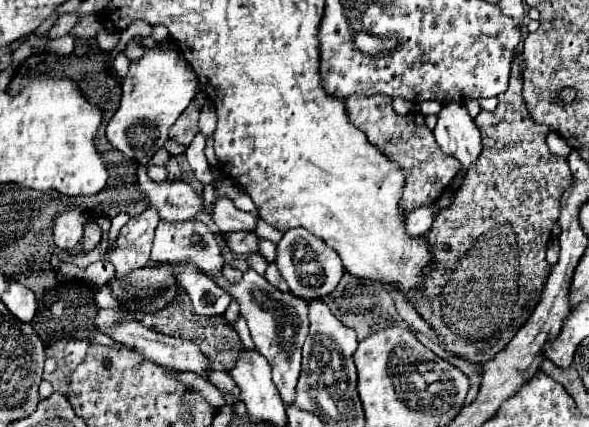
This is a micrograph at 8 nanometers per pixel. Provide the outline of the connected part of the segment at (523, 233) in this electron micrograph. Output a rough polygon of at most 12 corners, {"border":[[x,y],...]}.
{"border":[[521,96],[427,234],[409,302],[481,364],[535,310],[571,184]]}

